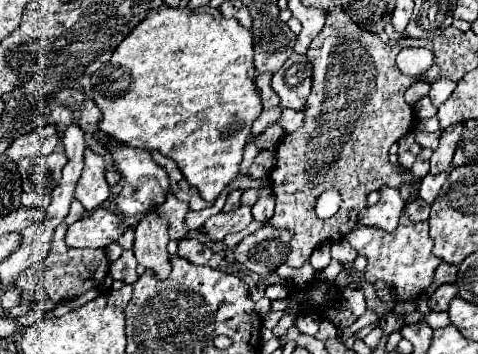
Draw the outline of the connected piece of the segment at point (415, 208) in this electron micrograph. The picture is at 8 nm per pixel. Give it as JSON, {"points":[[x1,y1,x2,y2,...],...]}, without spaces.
{"points":[[416,198,412,204,408,204,406,208,406,214,412,222,418,222,418,220,428,220,428,214,430,214,430,204,424,202,422,198]]}

